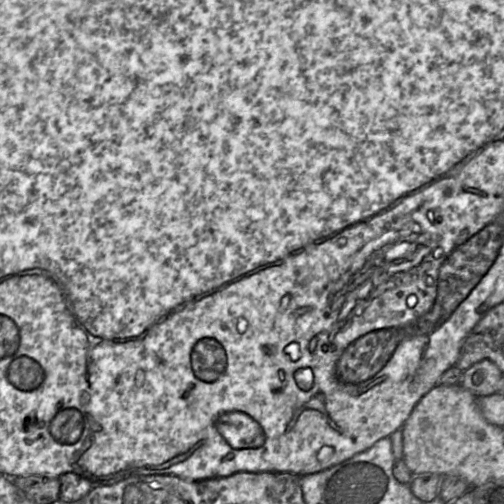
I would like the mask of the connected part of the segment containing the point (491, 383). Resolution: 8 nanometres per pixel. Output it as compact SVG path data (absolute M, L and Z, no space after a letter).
M483 360L463 371L457 385L469 390L474 396L488 396L498 390L503 372L491 361Z

